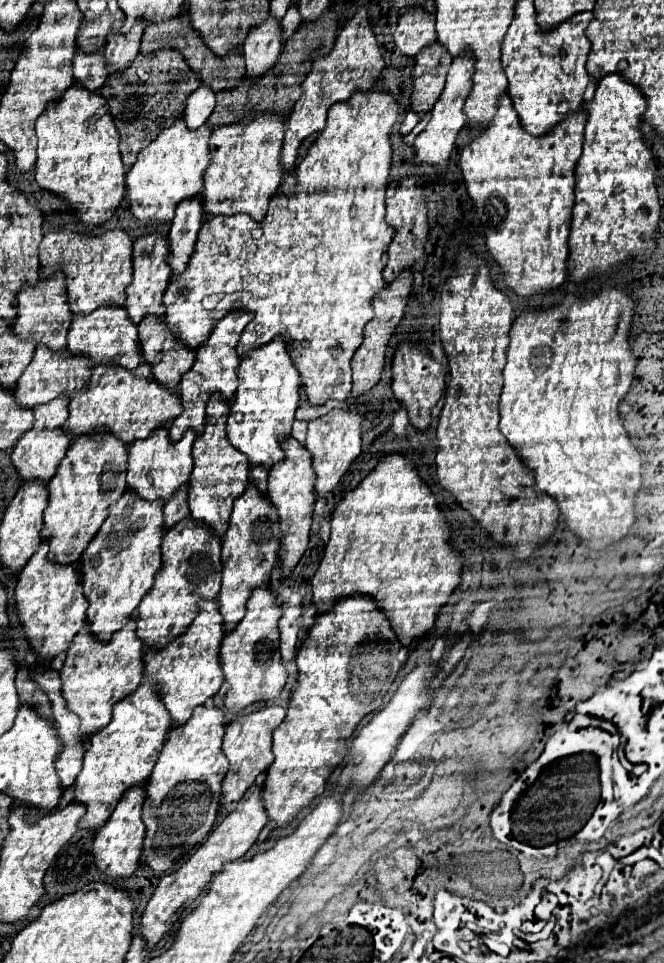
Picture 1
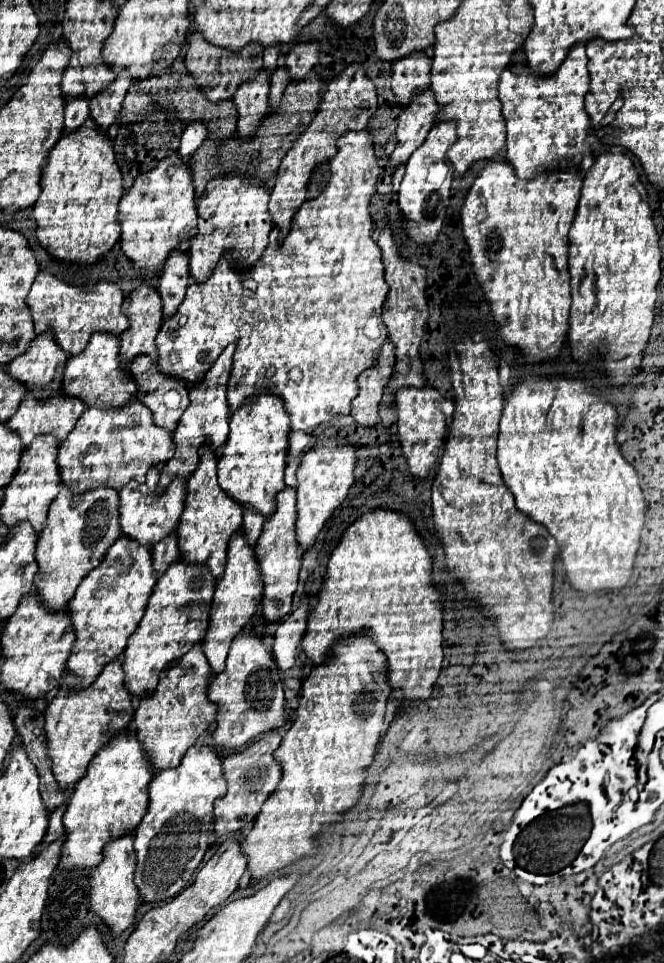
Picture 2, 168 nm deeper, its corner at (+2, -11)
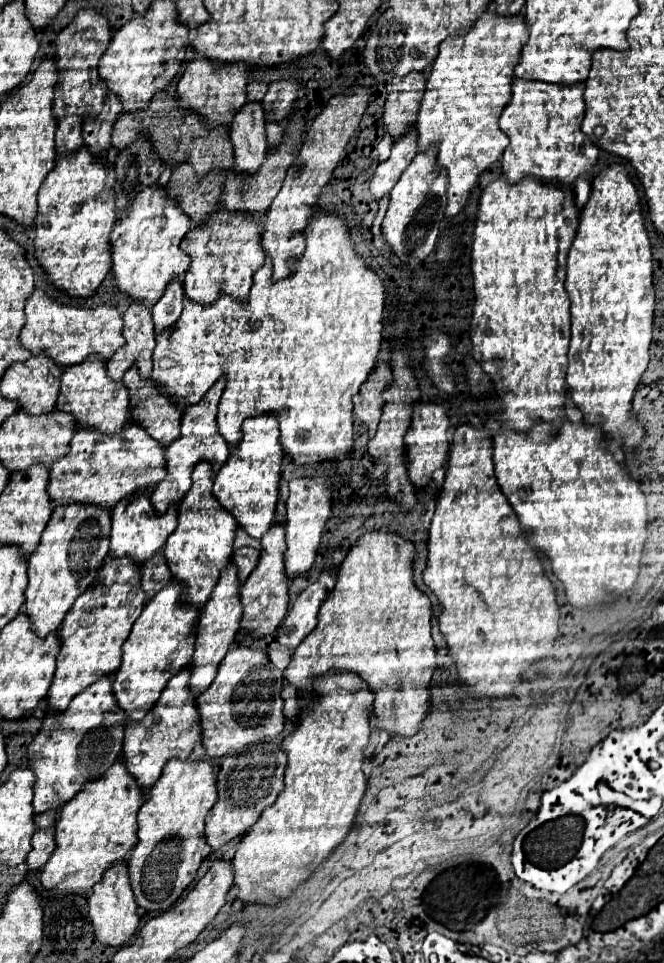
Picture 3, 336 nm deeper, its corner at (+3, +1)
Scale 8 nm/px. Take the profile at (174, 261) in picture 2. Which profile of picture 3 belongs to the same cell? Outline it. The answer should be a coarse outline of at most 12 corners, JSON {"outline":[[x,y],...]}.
{"outline":[[177,279],[151,309],[155,333],[169,329],[183,309]]}

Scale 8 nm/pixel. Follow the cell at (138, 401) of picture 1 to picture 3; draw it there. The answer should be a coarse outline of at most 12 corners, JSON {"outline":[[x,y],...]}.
{"outline":[[139,425],[77,429],[49,471],[55,505],[113,511],[155,489],[165,447]]}

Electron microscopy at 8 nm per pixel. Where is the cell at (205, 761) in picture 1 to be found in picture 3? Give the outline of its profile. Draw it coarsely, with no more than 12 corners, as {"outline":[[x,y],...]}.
{"outline":[[171,759],[139,809],[135,903],[163,913],[209,855],[207,761]]}

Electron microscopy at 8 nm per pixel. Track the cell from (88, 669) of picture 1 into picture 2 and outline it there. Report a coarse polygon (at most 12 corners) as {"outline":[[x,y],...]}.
{"outline":[[120,659],[88,687],[66,671],[44,711],[60,789],[134,715]]}

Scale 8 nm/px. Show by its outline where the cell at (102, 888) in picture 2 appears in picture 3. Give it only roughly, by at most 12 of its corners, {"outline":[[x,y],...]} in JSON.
{"outline":[[127,865],[93,887],[89,919],[105,947],[129,945],[139,927]]}

